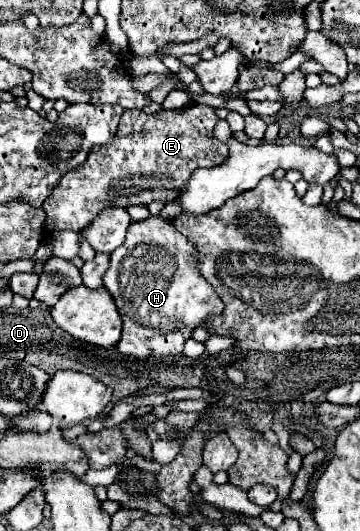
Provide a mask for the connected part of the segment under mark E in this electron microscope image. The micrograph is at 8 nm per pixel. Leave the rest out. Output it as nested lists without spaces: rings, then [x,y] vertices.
[[[191,104],[181,110],[161,110],[157,114],[145,114],[143,110],[125,110],[115,138],[105,146],[93,148],[89,158],[79,168],[67,172],[57,188],[49,194],[49,198],[45,200],[47,218],[43,228],[49,234],[57,234],[61,230],[81,232],[105,208],[129,208],[139,204],[147,206],[149,202],[177,200],[197,168],[211,168],[223,164],[223,160],[227,158],[227,146],[213,134],[217,122],[219,116],[215,114],[215,108],[207,104]]]

